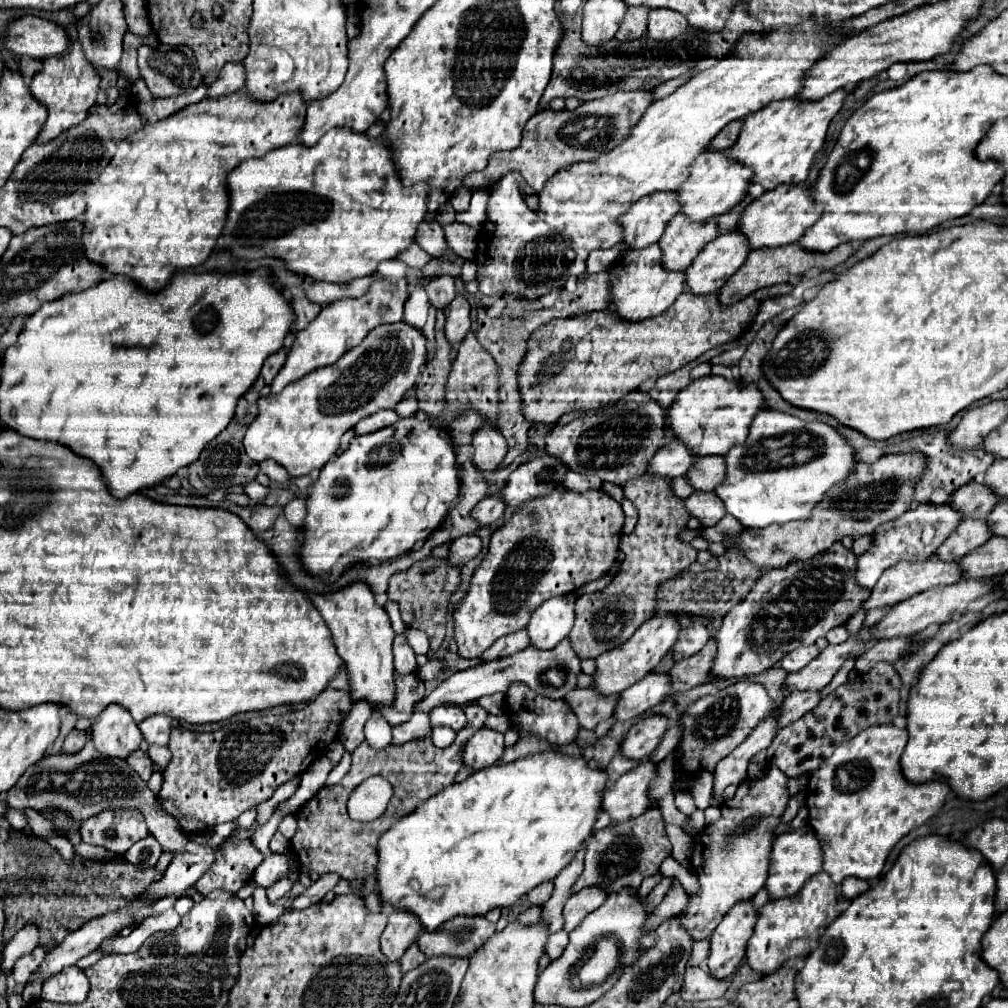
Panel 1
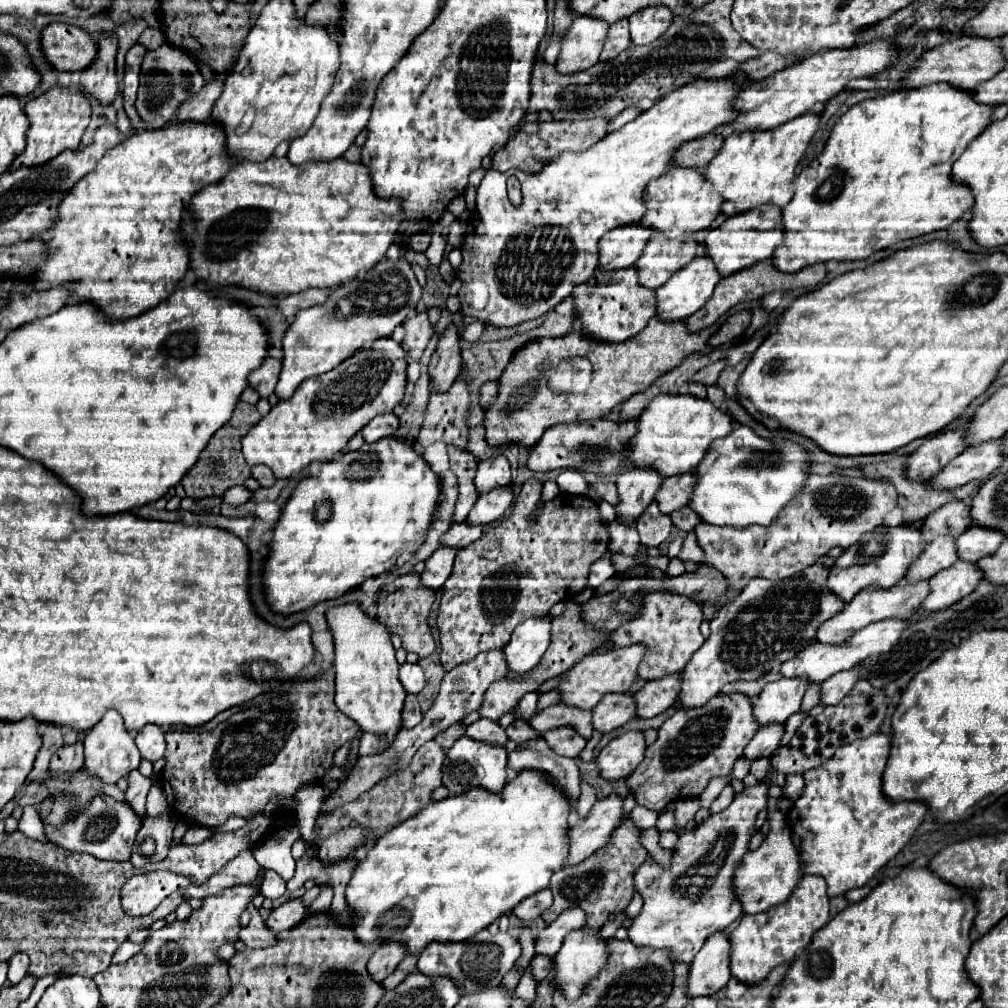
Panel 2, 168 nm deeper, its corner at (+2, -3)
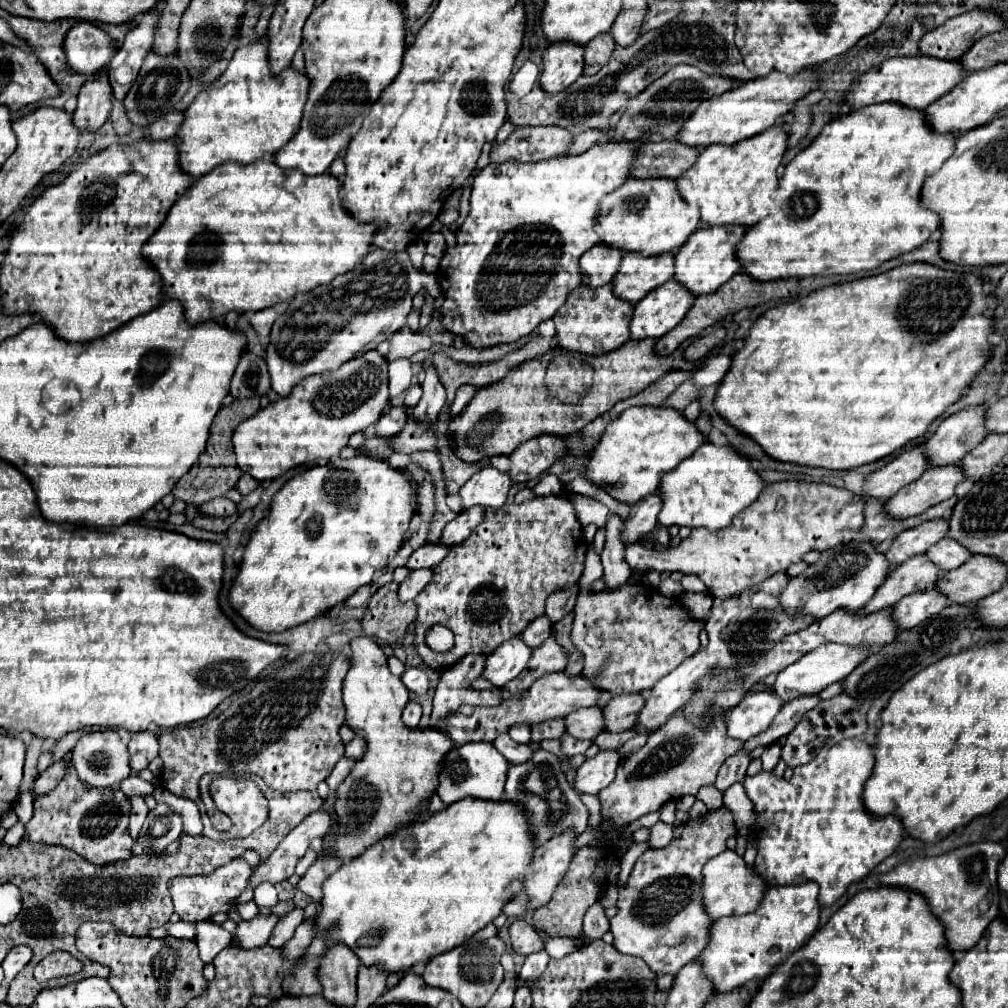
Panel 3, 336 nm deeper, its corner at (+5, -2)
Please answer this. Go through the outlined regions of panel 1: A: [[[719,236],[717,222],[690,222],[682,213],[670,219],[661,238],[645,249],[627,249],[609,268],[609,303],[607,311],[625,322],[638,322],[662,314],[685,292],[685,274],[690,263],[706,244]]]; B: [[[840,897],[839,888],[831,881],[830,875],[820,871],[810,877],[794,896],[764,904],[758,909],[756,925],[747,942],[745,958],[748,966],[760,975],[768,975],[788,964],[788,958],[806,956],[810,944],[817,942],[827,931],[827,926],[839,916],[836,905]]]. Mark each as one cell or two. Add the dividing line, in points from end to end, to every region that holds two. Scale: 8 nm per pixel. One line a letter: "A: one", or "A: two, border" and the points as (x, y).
A: two, border (657, 242), (660, 250), (661, 265), (667, 270), (682, 271)
B: one

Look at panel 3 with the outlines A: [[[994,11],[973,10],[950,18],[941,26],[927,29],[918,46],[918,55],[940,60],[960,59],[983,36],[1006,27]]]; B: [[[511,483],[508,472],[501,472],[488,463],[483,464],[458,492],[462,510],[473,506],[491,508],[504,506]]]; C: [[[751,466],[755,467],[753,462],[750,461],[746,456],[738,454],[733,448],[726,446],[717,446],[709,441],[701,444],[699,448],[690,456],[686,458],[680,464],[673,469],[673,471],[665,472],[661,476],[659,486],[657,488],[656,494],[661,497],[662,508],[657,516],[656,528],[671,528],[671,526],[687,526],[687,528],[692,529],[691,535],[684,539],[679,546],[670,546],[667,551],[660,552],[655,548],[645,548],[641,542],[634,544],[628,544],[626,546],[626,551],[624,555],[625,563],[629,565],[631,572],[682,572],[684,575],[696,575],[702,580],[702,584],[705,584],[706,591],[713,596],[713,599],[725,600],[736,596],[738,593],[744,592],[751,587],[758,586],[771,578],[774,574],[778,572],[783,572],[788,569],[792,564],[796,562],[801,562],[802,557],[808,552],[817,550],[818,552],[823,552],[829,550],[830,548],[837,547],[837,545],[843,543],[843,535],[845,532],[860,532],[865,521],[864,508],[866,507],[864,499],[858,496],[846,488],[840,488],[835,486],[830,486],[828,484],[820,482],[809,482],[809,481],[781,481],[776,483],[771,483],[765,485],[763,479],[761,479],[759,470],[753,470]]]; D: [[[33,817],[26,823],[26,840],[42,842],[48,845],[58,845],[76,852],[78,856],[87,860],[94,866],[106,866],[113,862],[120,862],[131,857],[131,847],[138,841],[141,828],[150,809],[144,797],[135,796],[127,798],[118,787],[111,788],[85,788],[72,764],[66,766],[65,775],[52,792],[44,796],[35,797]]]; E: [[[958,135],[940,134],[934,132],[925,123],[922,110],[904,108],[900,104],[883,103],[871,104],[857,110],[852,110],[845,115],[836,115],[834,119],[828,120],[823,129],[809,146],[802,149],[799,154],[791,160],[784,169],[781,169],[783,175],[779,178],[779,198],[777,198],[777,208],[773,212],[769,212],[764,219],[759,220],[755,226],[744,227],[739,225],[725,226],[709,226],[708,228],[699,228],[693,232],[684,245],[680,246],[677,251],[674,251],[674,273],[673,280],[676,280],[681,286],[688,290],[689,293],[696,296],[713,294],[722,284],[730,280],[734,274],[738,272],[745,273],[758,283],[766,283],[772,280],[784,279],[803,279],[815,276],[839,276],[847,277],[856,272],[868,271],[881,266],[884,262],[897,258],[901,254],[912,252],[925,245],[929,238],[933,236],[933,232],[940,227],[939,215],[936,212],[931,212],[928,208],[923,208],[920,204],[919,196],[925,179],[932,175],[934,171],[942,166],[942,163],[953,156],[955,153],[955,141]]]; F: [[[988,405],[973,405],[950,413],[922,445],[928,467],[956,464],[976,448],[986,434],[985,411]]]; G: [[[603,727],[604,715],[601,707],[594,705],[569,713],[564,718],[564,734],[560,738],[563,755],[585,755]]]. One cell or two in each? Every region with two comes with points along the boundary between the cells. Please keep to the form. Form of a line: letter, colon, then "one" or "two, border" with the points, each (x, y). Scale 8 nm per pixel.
A: one
B: one
C: two, border (765, 485), (759, 495), (740, 511), (727, 526), (715, 531), (705, 527), (691, 528)
D: two, border (130, 798), (131, 809), (128, 830), (134, 840)
E: two, border (748, 227), (736, 243), (735, 248), (735, 257), (742, 271)
F: one
G: two, border (564, 733), (568, 732), (577, 738), (593, 740)

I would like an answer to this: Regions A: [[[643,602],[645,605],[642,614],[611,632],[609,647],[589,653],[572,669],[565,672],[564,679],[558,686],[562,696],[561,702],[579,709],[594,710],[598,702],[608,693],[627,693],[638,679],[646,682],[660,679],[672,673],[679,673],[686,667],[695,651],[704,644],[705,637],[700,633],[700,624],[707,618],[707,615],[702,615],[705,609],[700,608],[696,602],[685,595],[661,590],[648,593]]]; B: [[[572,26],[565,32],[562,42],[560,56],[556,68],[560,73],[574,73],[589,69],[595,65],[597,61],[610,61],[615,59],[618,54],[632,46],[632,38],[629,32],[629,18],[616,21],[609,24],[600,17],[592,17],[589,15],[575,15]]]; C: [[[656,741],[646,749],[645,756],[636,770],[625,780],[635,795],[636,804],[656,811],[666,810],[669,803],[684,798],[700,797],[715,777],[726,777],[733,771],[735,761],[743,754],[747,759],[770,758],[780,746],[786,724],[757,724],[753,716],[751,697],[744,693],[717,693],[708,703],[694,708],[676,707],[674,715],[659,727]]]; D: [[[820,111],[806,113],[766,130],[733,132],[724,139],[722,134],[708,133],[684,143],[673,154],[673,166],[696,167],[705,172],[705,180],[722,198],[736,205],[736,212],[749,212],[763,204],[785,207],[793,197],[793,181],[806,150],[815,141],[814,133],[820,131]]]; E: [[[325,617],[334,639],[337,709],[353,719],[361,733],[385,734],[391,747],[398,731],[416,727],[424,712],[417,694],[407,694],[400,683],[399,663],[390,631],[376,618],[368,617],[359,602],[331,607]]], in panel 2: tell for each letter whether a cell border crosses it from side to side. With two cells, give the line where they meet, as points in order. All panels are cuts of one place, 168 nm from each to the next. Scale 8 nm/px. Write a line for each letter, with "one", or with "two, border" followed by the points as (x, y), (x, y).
A: two, border (609, 647), (634, 642), (646, 646), (645, 654), (638, 665), (639, 678)
B: two, border (610, 24), (603, 42), (599, 59)
C: two, border (761, 726), (745, 745), (743, 753)
D: two, border (724, 139), (721, 147), (707, 163), (704, 170)
E: two, border (406, 693), (404, 704), (400, 711), (401, 727)

